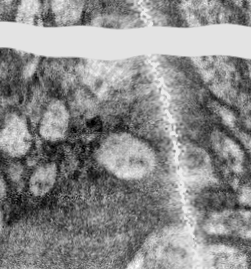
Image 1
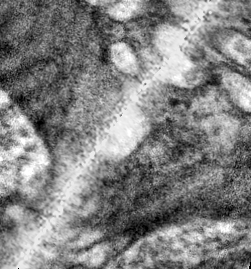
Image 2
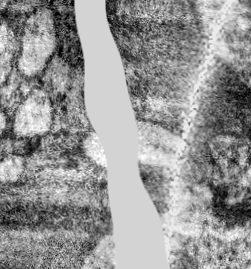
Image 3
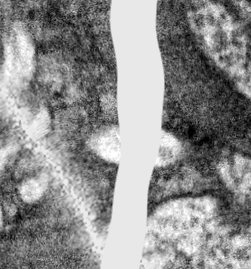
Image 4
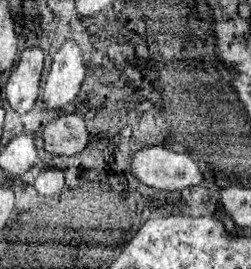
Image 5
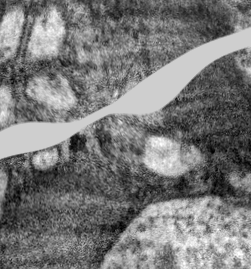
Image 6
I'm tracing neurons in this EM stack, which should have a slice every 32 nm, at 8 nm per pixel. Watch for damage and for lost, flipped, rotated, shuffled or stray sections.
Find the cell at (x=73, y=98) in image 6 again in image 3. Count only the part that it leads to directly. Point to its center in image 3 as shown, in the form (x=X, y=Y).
(x=34, y=117)

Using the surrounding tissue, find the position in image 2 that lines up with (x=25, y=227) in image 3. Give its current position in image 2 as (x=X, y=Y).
(x=60, y=42)

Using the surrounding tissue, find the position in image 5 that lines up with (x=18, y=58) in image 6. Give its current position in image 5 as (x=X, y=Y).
(x=36, y=110)

